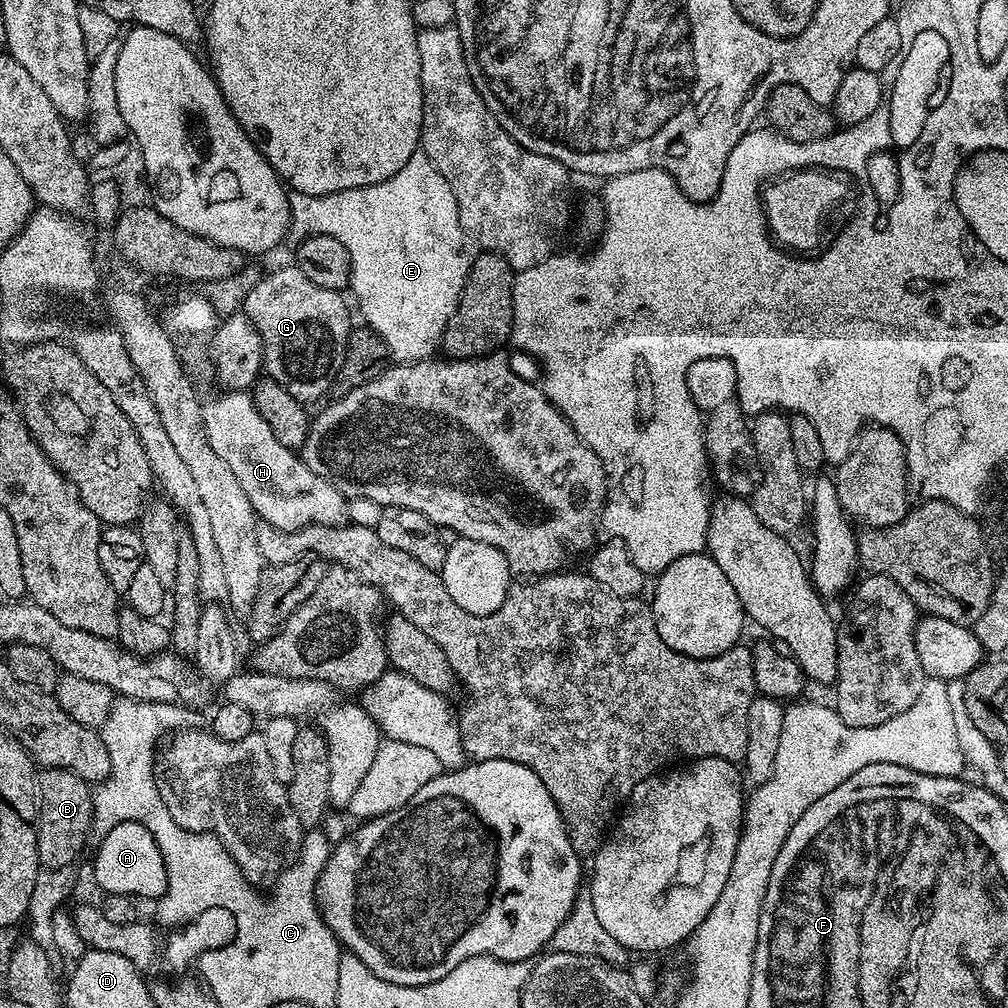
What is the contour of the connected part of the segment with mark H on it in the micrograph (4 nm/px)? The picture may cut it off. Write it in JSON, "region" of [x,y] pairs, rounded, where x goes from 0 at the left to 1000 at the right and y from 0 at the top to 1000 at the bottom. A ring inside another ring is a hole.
{"region":[[[222,387],[219,390],[219,393],[214,393],[211,397],[201,398],[204,435],[208,435],[212,450],[216,450],[216,454],[220,454],[220,458],[224,458],[224,462],[232,469],[232,474],[236,474],[237,480],[240,481],[241,495],[252,502],[257,515],[269,524],[281,528],[300,526],[309,520],[339,522],[346,519],[346,493],[335,487],[323,474],[312,470],[312,466],[308,466],[308,462],[304,462],[304,458],[291,445],[280,442],[280,438],[272,435],[272,427],[268,427],[264,415],[256,411],[249,392],[245,388]]]}

